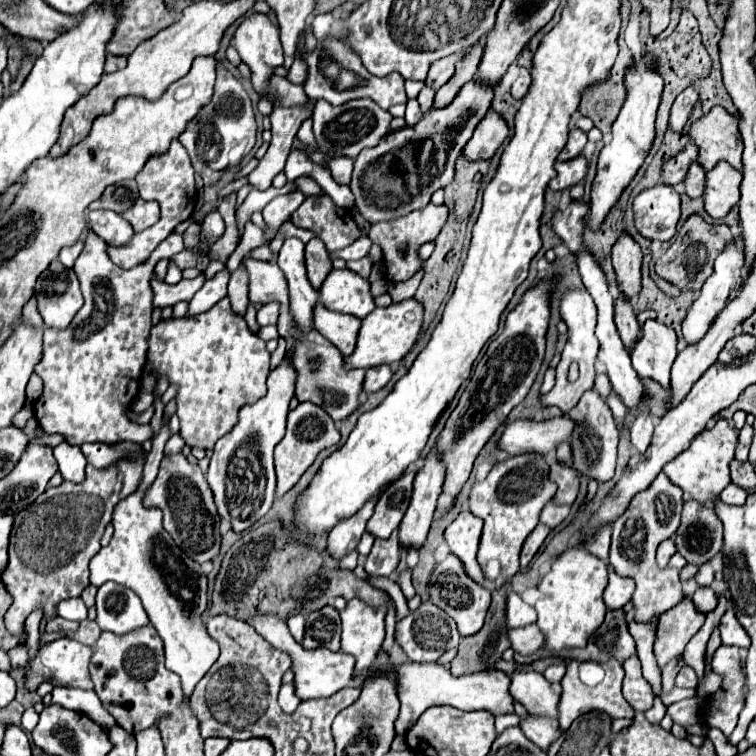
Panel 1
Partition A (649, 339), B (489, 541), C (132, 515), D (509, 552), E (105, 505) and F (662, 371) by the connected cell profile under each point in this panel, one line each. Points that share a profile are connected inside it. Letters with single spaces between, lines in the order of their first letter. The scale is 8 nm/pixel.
A F
B D
C
E

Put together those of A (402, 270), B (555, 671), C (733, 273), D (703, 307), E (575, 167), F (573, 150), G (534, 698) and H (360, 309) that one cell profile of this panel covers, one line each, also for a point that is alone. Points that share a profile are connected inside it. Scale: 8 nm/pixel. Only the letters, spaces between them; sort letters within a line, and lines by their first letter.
A
B
C D
E
F
G
H

